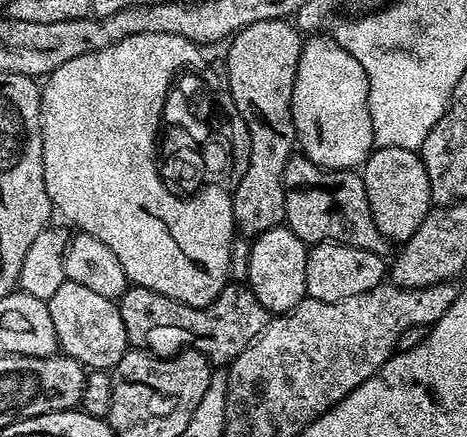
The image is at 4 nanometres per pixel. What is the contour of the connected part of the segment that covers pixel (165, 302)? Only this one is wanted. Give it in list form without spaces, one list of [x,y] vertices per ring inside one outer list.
[[[242,282],[227,283],[222,293],[203,308],[193,308],[176,302],[164,294],[156,294],[156,290],[137,286],[127,287],[125,294],[117,301],[117,306],[120,310],[120,318],[124,318],[127,341],[135,349],[167,358],[174,356],[177,352],[189,350],[198,352],[214,366],[230,365],[264,331],[272,319],[271,313],[267,312],[264,306],[260,306],[260,298],[256,298],[251,288]]]

